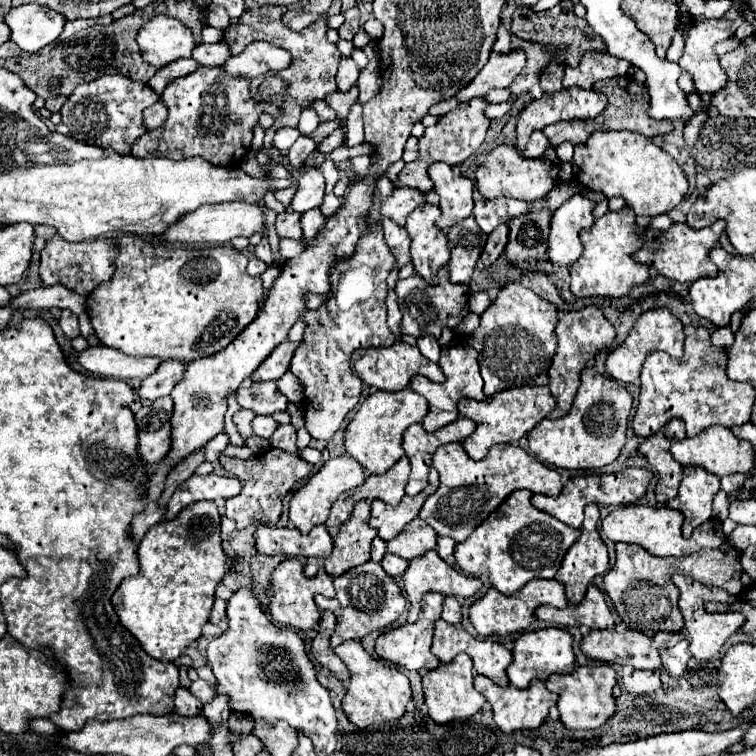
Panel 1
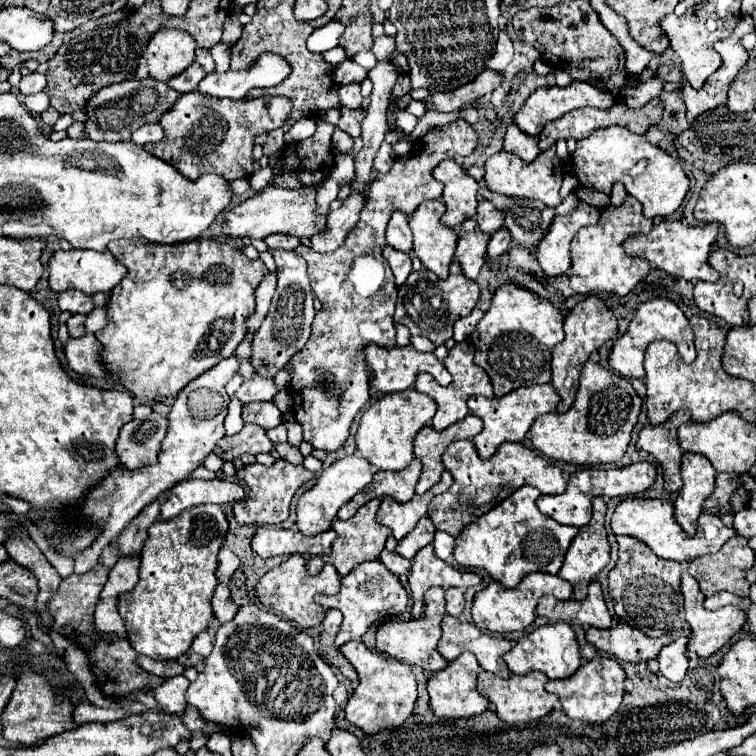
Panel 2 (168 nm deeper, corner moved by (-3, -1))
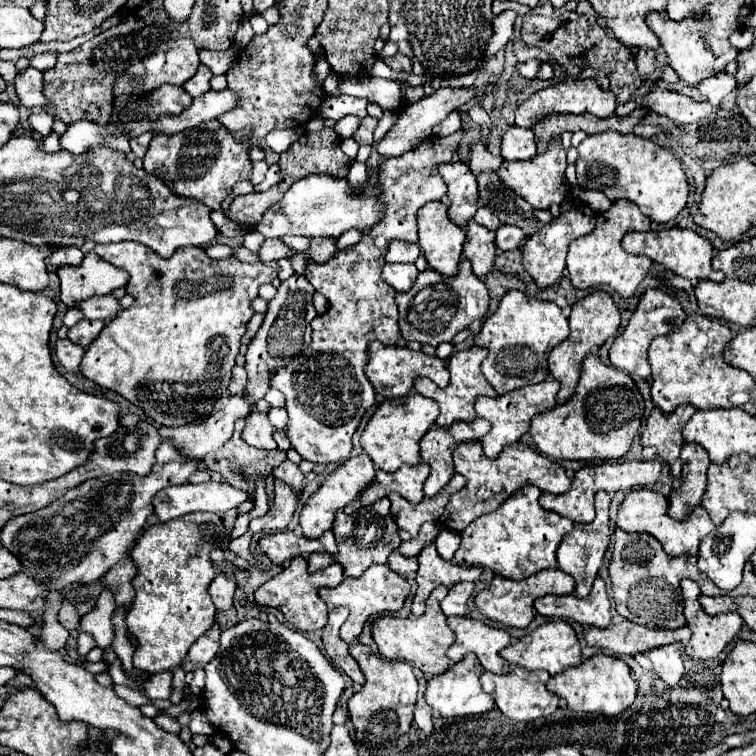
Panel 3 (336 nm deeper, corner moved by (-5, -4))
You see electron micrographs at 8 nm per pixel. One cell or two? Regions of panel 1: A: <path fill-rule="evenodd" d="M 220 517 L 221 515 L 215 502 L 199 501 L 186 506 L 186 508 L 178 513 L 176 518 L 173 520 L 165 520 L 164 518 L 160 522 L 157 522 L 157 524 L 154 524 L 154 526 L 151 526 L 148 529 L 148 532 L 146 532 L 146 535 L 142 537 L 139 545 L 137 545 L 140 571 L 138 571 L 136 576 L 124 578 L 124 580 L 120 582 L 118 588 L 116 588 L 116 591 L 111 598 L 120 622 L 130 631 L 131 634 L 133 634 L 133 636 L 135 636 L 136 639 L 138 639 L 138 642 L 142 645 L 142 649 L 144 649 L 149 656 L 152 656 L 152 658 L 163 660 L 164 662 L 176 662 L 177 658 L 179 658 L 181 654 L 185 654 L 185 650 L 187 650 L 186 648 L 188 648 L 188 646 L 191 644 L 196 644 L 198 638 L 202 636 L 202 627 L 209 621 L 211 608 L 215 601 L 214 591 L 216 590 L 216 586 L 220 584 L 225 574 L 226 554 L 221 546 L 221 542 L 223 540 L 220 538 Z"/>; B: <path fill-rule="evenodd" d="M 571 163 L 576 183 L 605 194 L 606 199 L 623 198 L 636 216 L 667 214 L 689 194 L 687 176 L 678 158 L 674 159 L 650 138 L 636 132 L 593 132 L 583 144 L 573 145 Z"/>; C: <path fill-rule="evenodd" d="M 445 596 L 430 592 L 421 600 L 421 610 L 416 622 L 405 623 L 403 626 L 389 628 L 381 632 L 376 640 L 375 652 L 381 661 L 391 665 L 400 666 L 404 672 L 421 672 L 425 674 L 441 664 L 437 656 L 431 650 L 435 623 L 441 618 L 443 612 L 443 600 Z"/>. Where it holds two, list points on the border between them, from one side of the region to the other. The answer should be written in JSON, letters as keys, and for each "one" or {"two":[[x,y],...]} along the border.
{"A":"one","B":"one","C":"one"}

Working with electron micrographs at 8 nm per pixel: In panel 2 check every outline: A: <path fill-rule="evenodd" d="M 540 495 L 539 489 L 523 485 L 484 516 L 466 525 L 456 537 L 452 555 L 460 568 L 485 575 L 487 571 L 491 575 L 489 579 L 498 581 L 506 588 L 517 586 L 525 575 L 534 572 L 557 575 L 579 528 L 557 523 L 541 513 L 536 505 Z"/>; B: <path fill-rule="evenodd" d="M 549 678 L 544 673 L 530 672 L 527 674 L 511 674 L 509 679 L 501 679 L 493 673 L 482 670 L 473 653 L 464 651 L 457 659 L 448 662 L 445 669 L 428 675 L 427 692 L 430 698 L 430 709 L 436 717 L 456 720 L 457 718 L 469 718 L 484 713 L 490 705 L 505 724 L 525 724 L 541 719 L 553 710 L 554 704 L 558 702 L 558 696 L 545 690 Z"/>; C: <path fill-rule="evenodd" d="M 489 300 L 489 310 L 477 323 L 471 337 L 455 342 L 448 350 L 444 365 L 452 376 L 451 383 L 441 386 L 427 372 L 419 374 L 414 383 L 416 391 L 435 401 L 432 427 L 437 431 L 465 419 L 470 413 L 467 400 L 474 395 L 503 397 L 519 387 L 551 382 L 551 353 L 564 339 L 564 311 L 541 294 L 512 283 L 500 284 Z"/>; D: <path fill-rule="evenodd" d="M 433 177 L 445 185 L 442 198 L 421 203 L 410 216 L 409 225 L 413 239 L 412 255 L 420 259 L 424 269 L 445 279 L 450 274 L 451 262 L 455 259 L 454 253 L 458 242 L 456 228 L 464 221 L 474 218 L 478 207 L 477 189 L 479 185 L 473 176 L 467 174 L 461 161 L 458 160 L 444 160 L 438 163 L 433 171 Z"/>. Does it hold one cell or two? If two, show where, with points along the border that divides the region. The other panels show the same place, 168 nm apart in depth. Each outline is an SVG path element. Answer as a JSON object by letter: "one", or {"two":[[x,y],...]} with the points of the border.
{"A":"one","B":{"two":[[481,669],[478,672],[476,689],[491,704]]},"C":{"two":[[468,339],[474,348],[473,360],[486,372],[490,379],[494,396]]},"D":{"two":[[442,198],[445,209],[440,219],[445,224],[455,228]]}}

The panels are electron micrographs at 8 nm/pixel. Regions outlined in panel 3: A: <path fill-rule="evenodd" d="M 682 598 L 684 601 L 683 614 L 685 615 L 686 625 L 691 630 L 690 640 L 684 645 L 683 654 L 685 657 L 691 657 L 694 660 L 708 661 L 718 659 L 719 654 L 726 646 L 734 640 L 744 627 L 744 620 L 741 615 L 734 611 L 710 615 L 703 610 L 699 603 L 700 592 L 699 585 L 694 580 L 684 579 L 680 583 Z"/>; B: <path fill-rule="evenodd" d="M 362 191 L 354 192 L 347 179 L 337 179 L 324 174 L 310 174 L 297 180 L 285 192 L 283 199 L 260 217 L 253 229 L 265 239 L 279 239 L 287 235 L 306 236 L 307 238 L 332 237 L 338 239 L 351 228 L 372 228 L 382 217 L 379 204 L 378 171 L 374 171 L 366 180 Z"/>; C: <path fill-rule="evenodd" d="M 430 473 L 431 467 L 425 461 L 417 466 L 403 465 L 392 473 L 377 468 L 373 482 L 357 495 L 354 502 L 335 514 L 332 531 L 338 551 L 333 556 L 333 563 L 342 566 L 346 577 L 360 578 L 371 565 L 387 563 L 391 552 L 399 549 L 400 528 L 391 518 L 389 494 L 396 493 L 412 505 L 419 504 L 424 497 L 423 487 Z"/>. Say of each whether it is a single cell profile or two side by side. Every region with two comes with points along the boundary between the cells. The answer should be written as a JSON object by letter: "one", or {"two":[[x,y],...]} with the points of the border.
{"A":"one","B":"one","C":{"two":[[387,497],[381,497],[368,505],[359,506],[351,513],[345,513],[342,508]]}}

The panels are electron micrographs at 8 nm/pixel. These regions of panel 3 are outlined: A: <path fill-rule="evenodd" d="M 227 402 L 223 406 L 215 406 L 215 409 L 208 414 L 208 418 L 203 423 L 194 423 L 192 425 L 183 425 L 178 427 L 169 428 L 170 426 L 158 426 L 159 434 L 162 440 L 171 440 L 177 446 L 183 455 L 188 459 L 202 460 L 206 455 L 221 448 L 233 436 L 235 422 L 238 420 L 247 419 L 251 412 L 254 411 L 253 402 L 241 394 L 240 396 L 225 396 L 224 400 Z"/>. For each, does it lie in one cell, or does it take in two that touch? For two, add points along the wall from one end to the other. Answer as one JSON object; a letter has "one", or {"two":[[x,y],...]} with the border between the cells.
{"A":"one"}

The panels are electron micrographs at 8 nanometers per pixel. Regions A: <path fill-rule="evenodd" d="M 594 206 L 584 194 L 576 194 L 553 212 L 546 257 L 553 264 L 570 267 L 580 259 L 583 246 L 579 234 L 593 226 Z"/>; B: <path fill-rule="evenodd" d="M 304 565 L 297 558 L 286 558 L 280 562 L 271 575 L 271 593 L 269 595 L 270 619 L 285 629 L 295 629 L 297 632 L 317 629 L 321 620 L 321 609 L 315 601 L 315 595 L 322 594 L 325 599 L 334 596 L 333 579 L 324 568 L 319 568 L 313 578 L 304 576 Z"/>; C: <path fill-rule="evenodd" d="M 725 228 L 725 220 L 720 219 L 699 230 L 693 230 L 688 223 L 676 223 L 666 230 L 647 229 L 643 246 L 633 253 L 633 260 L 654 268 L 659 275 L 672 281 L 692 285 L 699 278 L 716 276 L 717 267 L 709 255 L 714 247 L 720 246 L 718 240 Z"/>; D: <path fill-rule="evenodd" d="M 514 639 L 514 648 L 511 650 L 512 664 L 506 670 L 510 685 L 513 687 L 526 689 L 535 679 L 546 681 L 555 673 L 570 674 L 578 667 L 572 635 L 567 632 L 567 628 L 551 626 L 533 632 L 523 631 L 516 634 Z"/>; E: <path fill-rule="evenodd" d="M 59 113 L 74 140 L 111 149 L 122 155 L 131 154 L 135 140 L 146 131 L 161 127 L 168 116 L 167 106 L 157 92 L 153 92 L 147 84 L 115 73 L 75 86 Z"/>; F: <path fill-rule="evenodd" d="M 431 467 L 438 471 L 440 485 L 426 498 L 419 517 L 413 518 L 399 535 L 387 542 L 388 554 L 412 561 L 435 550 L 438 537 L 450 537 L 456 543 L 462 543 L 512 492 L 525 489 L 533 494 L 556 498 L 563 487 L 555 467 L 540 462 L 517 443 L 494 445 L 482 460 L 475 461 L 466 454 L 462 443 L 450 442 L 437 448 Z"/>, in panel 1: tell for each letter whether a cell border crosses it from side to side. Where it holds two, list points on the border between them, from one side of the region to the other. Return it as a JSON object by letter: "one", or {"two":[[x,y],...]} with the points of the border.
{"A":"one","B":"one","C":"one","D":"one","E":{"two":[[159,98],[147,106],[142,113],[142,122],[147,130]]},"F":{"two":[[418,517],[421,517],[439,536]]}}

